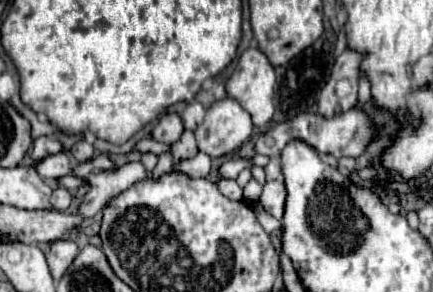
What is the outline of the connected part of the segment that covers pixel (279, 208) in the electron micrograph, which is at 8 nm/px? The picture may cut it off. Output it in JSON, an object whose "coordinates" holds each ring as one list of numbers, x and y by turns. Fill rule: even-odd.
{"coordinates":[[276,180,276,182,266,182,264,184,264,190,260,194,260,204,262,208,272,214,276,220,282,220,284,216,284,206,286,206,286,186,284,182]]}

